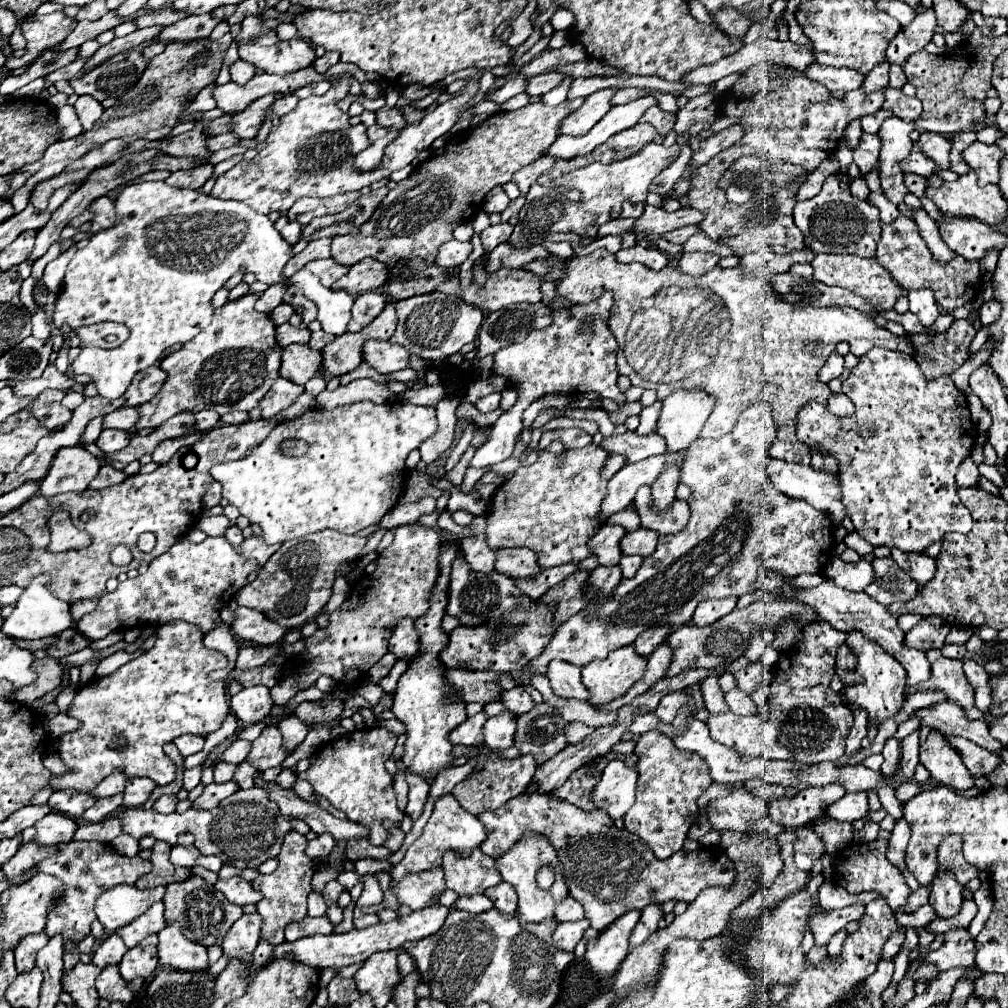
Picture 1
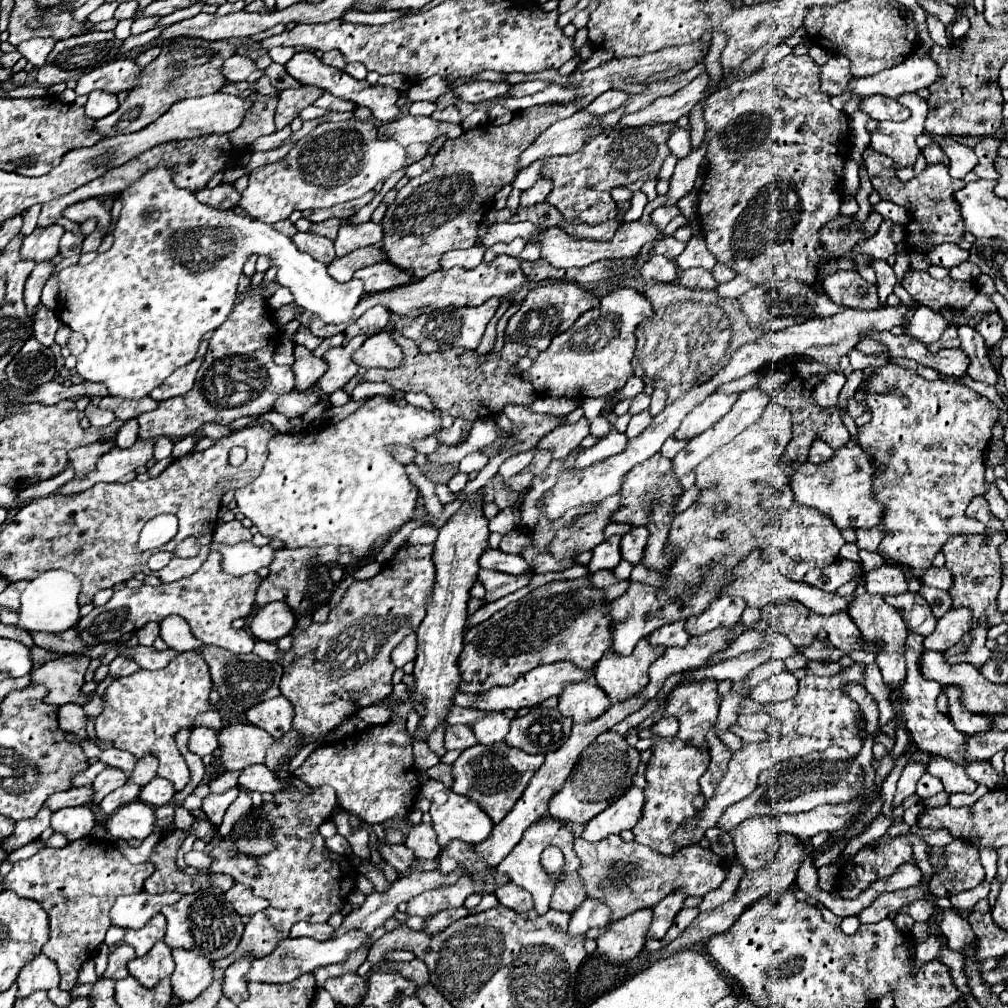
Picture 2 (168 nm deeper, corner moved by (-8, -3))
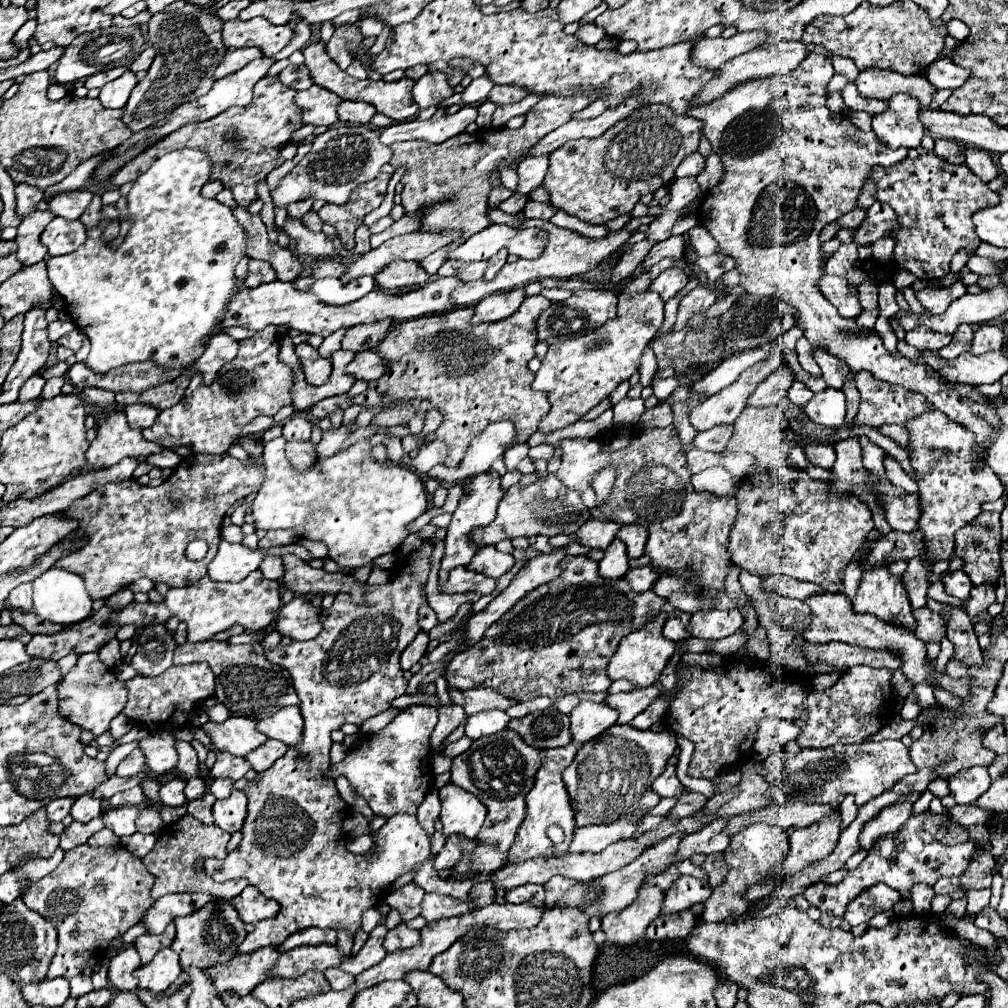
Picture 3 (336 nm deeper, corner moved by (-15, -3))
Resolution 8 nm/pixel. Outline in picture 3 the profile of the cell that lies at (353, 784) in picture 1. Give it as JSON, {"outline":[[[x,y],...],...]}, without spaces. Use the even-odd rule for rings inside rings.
{"outline":[[[414,705],[402,711],[388,727],[380,733],[370,735],[360,745],[348,749],[344,761],[332,765],[328,777],[346,775],[346,779],[358,789],[370,809],[376,815],[392,817],[396,813],[416,815],[420,803],[432,787],[432,775],[426,767],[430,755],[430,735],[438,723],[438,711],[434,707]]]}

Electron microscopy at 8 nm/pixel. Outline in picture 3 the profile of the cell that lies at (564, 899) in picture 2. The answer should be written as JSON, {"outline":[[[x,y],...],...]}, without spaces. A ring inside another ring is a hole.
{"outline":[[[552,877],[552,879],[544,885],[544,889],[546,889],[546,905],[548,905],[548,907],[554,907],[554,905],[564,897],[564,893],[566,893],[572,885],[576,885],[574,879]]]}

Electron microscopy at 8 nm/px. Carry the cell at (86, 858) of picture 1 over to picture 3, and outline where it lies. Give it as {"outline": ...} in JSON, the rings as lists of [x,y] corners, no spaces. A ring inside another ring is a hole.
{"outline":[[[78,845],[66,851],[62,863],[44,879],[30,883],[22,901],[58,931],[58,951],[52,959],[48,979],[64,977],[70,983],[70,997],[90,993],[92,969],[102,961],[108,945],[132,925],[140,923],[144,913],[154,905],[150,889],[154,877],[146,871],[140,857],[116,847]]]}

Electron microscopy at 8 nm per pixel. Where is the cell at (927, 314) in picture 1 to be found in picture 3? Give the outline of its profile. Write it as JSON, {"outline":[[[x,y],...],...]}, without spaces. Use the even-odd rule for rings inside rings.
{"outline":[[[916,327],[912,331],[906,331],[906,337],[904,341],[912,347],[916,347],[918,351],[924,351],[924,349],[932,349],[932,351],[938,351],[942,347],[946,347],[950,341],[952,341],[952,335],[942,335],[938,331],[932,331],[928,327]]]}

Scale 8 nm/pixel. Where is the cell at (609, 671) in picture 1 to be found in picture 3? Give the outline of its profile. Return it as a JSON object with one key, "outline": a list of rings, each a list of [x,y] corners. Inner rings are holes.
{"outline":[[[660,613],[660,617],[650,621],[650,625],[646,625],[644,629],[640,629],[636,633],[630,633],[628,637],[624,637],[620,641],[620,647],[608,665],[610,679],[628,679],[628,681],[636,683],[636,687],[650,687],[656,683],[656,679],[660,677],[662,669],[666,667],[670,655],[674,653],[674,643],[662,635],[664,621],[666,621],[666,613]]]}

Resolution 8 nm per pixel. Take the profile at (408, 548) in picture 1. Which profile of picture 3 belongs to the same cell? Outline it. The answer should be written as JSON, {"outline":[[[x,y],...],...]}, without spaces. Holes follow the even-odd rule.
{"outline":[[[418,559],[418,561],[410,561],[410,563],[408,563],[396,577],[392,577],[386,585],[380,585],[380,587],[366,585],[366,599],[368,599],[368,605],[364,605],[364,607],[356,607],[356,605],[350,601],[350,595],[344,595],[344,593],[342,593],[342,595],[336,595],[334,603],[332,603],[328,609],[322,611],[322,617],[320,617],[320,619],[322,619],[324,629],[322,629],[322,633],[320,633],[316,639],[312,639],[312,641],[292,641],[290,645],[278,645],[278,647],[274,647],[274,649],[264,649],[264,655],[266,655],[266,659],[268,659],[270,663],[276,663],[276,665],[284,667],[284,669],[290,673],[292,685],[294,685],[294,689],[296,689],[296,693],[298,693],[298,697],[300,697],[300,701],[302,701],[302,703],[300,703],[300,709],[302,709],[302,717],[304,717],[304,735],[302,735],[302,743],[298,743],[298,745],[306,745],[306,759],[296,757],[296,751],[290,749],[290,751],[288,751],[282,759],[278,759],[270,769],[258,773],[258,777],[256,777],[254,781],[248,781],[248,785],[244,787],[244,793],[246,793],[246,797],[248,797],[248,817],[246,817],[244,827],[242,827],[244,839],[242,839],[240,847],[238,847],[236,851],[228,853],[228,857],[222,859],[222,861],[220,861],[220,859],[210,859],[210,861],[206,863],[206,871],[208,871],[208,875],[210,875],[214,881],[228,881],[228,879],[238,879],[238,877],[242,877],[242,879],[246,879],[250,885],[258,889],[264,897],[276,899],[276,901],[282,905],[280,915],[276,915],[276,919],[266,919],[264,923],[258,923],[256,929],[246,935],[244,943],[240,945],[240,955],[242,955],[242,953],[256,951],[256,949],[260,949],[260,947],[278,945],[278,943],[282,943],[288,935],[292,935],[292,933],[296,933],[296,931],[300,931],[300,929],[308,929],[308,927],[322,927],[322,929],[324,929],[324,927],[330,927],[330,929],[336,929],[336,931],[338,931],[338,929],[346,929],[350,935],[356,935],[356,931],[360,929],[362,913],[364,913],[366,909],[378,905],[382,893],[386,893],[386,891],[390,889],[390,885],[392,885],[400,875],[408,873],[416,863],[424,861],[424,859],[430,855],[430,839],[428,839],[428,835],[426,835],[424,829],[418,825],[418,819],[416,819],[414,815],[406,815],[406,813],[400,813],[400,815],[390,817],[388,823],[386,823],[382,829],[378,829],[378,831],[372,833],[372,839],[374,839],[374,845],[372,845],[374,857],[372,857],[372,859],[368,859],[368,855],[354,855],[354,853],[350,853],[350,851],[346,849],[346,837],[344,837],[344,833],[342,833],[342,821],[344,821],[344,817],[346,817],[350,811],[348,811],[348,805],[344,803],[344,799],[340,797],[340,793],[338,793],[334,781],[324,775],[324,773],[330,769],[330,757],[328,757],[330,745],[332,745],[330,733],[332,733],[334,729],[340,729],[340,727],[342,727],[344,723],[348,723],[348,721],[358,721],[358,725],[362,725],[366,719],[378,715],[380,711],[386,711],[386,709],[390,707],[392,699],[396,699],[396,697],[400,697],[400,695],[406,693],[408,681],[404,679],[404,671],[400,669],[400,653],[412,643],[412,639],[414,639],[416,633],[420,631],[420,625],[418,625],[418,609],[420,609],[420,605],[424,603],[424,597],[420,595],[420,591],[422,591],[422,587],[424,587],[426,579],[428,579],[428,571],[430,571],[430,561]]]}

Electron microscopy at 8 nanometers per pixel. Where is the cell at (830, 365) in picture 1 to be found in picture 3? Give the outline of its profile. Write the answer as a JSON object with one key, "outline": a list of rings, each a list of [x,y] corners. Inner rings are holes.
{"outline":[[[828,387],[826,391],[816,393],[802,411],[816,425],[840,427],[846,415],[846,397],[842,391]]]}

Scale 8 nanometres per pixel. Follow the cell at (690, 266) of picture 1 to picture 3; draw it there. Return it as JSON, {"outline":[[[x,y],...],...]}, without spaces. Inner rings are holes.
{"outline":[[[698,285],[694,291],[690,291],[688,295],[684,295],[682,301],[680,301],[680,307],[678,307],[678,319],[676,319],[674,331],[684,329],[686,323],[688,323],[688,319],[694,313],[704,313],[714,301],[716,301],[714,293],[708,287],[704,287],[704,285]]]}

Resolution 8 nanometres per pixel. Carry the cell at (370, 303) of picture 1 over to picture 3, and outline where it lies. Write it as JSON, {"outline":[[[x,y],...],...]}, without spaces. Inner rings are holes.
{"outline":[[[380,319],[376,323],[368,323],[368,325],[354,325],[346,331],[346,335],[342,339],[342,349],[354,351],[354,353],[374,349],[380,343],[380,339],[384,339],[390,325],[392,325],[390,319]]]}

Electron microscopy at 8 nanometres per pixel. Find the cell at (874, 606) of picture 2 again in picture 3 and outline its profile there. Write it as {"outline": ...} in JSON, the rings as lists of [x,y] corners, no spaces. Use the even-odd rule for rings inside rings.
{"outline":[[[888,565],[862,573],[852,607],[856,613],[870,613],[888,623],[898,621],[906,629],[914,629],[916,625],[904,581],[900,575],[890,575]]]}

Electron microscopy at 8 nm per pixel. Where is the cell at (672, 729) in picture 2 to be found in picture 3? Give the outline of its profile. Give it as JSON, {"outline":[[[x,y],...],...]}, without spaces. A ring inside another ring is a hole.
{"outline":[[[614,725],[608,731],[604,731],[602,735],[598,735],[596,739],[584,743],[572,765],[566,767],[564,771],[564,783],[572,801],[572,811],[574,811],[574,821],[578,827],[586,827],[586,825],[596,825],[596,823],[614,823],[622,817],[630,817],[634,821],[634,815],[640,811],[644,813],[650,807],[656,807],[660,801],[660,795],[652,791],[652,783],[658,775],[662,775],[668,759],[674,755],[678,743],[676,743],[676,735],[672,731],[638,731],[630,725]],[[636,745],[644,751],[644,753],[636,753]]]}

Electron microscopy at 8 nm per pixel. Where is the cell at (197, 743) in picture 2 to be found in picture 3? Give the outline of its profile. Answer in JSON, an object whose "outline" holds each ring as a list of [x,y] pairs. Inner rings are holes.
{"outline":[[[218,703],[218,705],[214,705],[214,707],[210,707],[210,709],[208,709],[208,715],[210,715],[210,719],[212,719],[212,721],[220,723],[220,721],[226,721],[226,719],[230,717],[230,711],[228,711],[222,703]]]}

